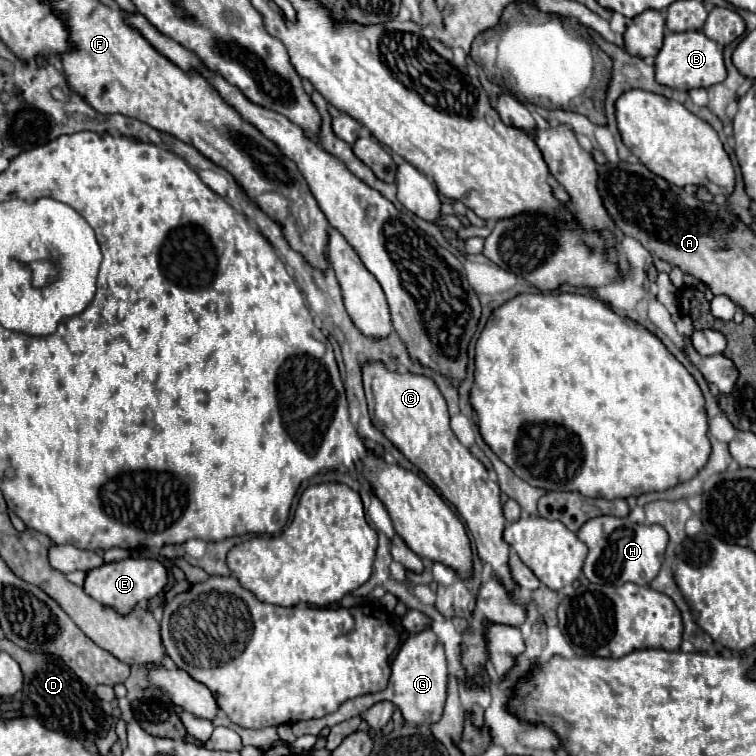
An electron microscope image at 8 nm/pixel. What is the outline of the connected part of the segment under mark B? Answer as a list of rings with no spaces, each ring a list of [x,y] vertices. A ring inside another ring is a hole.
[[[685,32],[685,34],[667,34],[663,48],[655,56],[655,78],[659,84],[675,90],[693,90],[709,88],[723,82],[727,76],[723,64],[723,52],[717,42],[707,38],[703,32]]]

